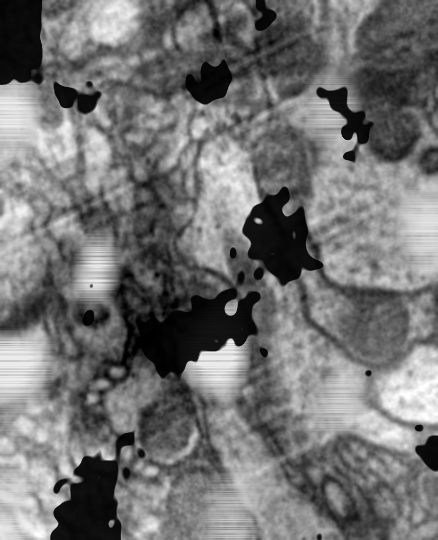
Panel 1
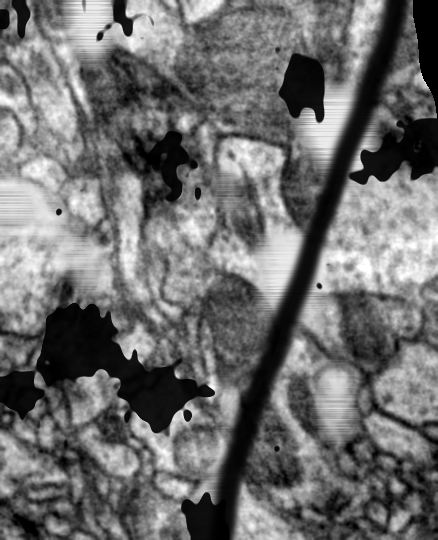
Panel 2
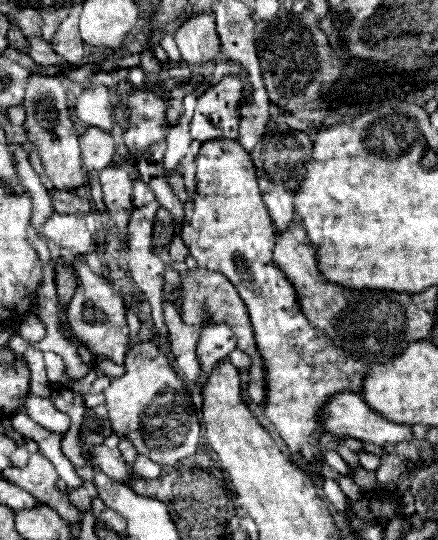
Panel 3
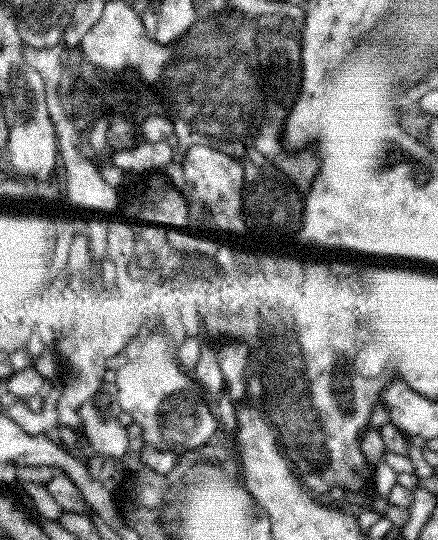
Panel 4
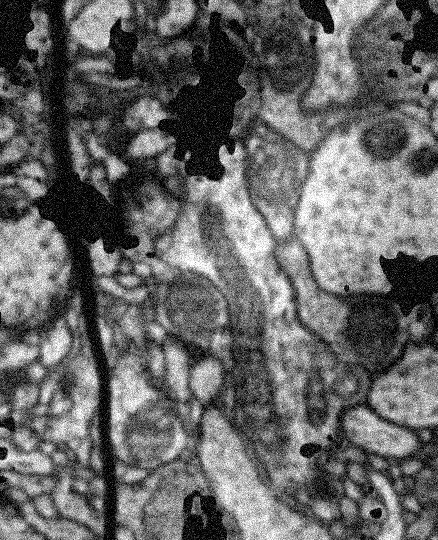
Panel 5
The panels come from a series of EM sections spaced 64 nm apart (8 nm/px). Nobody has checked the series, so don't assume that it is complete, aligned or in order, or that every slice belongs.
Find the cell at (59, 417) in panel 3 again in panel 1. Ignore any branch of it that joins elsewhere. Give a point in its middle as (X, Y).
(33, 408)

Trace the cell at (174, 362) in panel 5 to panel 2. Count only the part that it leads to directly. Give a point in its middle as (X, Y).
(230, 402)

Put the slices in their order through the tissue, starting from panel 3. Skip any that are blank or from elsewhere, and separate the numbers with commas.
3, 1, 5, 4, 2

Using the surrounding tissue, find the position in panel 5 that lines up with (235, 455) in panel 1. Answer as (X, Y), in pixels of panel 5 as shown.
(218, 456)

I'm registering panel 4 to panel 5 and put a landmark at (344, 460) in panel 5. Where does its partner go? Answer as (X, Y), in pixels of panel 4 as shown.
(372, 439)

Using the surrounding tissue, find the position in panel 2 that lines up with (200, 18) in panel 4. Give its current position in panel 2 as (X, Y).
(238, 10)

